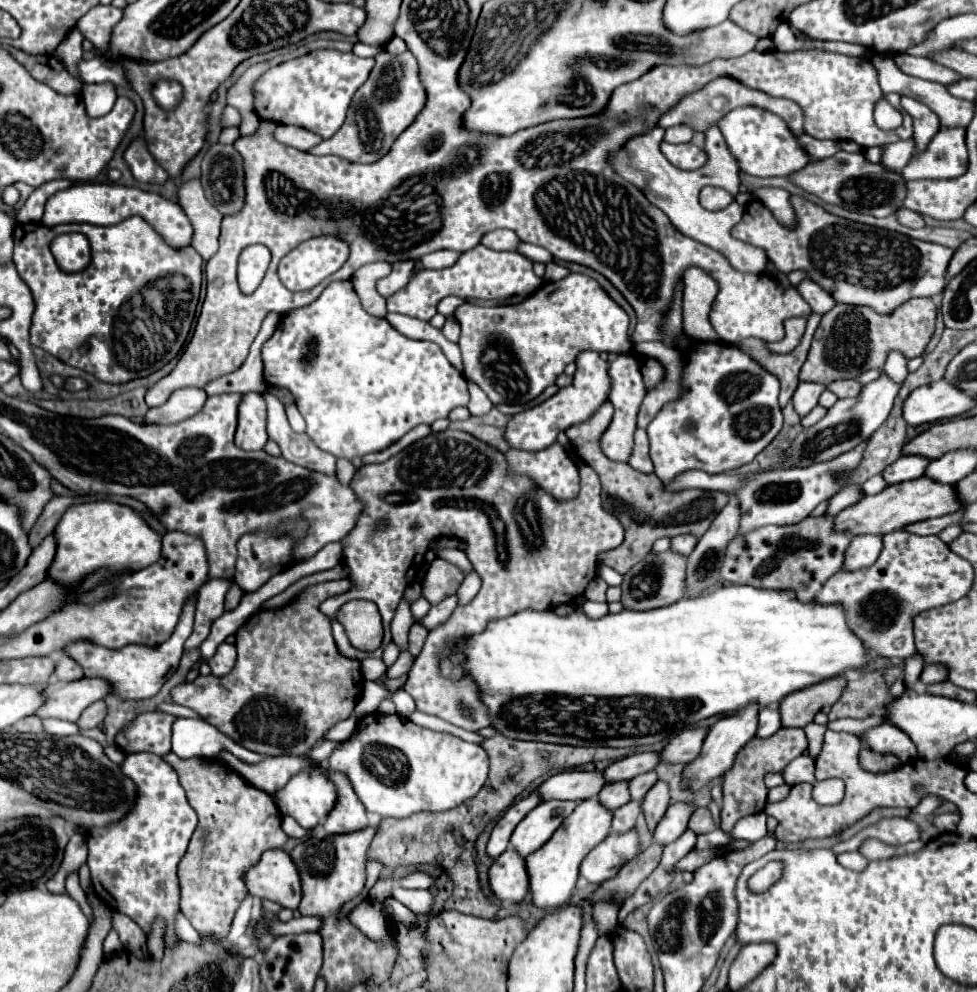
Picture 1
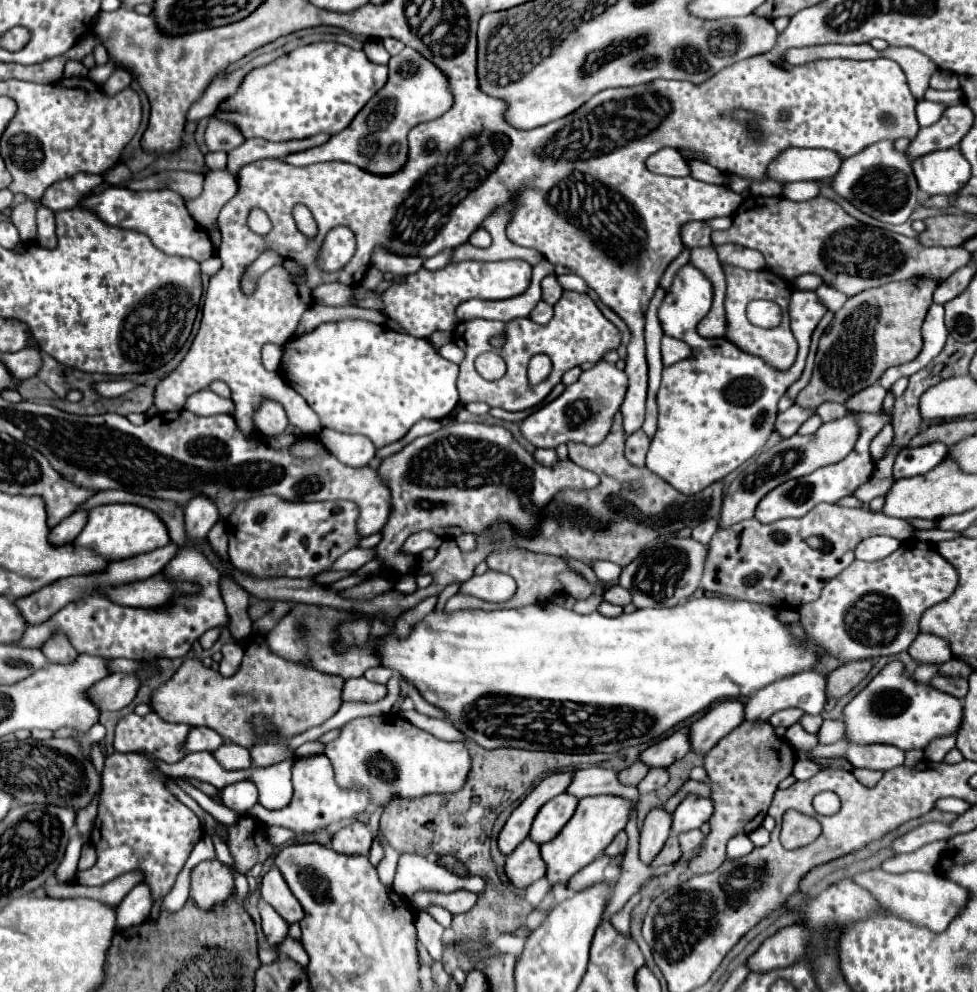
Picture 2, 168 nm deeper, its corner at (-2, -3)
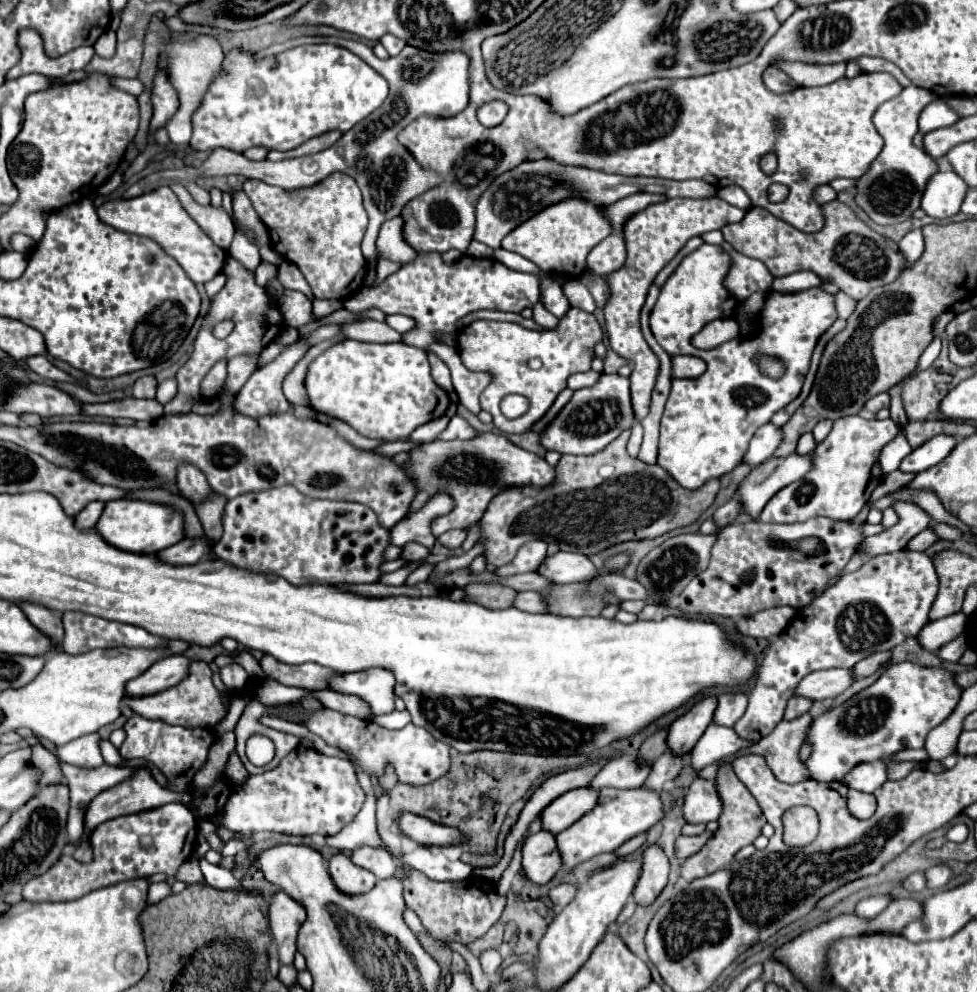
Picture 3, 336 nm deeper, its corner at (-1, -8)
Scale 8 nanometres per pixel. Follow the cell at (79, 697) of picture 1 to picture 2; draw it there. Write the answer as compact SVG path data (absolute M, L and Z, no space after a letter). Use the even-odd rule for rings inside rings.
M113 673L91 689L91 699L103 711L119 711L127 707L141 687L141 679L135 673Z

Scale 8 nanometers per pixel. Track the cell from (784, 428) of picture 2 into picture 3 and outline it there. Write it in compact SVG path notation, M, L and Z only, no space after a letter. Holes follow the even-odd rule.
M772 422L764 424L762 428L756 430L756 434L750 442L750 450L746 452L744 462L750 464L750 466L762 464L766 458L770 458L776 452L780 442L782 442L782 428L774 426Z

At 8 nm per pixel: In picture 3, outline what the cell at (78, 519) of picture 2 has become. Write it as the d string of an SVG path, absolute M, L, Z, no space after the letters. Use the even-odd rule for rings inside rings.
M90 502L90 504L88 504L88 506L74 518L76 526L78 526L80 530L88 530L88 528L92 528L92 526L98 522L102 510L104 510L104 502Z

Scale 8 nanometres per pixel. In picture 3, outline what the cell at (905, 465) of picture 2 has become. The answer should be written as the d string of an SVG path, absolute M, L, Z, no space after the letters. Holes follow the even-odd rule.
M938 434L934 438L930 438L930 442L922 444L920 448L912 450L902 462L900 462L900 470L902 472L912 472L912 474L918 474L918 472L924 472L932 466L936 466L940 460L944 460L952 448L958 444L956 438L950 438L946 434Z

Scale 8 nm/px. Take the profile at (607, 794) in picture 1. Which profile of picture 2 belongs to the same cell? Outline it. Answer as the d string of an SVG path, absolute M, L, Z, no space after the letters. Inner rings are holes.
M637 759L629 769L619 773L619 779L623 783L627 783L627 785L637 785L647 775L647 771L649 771L649 765L643 765L643 761Z

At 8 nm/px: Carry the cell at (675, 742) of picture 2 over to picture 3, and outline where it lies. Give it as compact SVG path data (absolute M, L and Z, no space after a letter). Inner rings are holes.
M704 698L690 712L680 716L670 726L666 744L668 744L668 752L672 756L686 756L696 746L696 742L700 740L700 736L712 722L714 708L716 708L716 700Z

